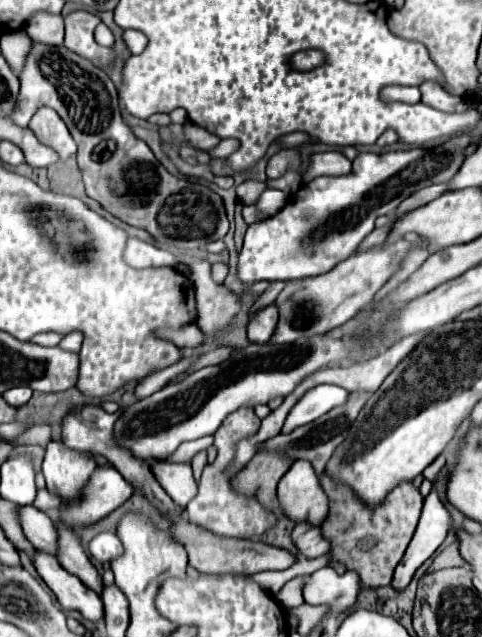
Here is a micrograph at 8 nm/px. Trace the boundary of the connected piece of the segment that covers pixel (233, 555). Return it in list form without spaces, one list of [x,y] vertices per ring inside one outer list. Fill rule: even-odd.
[[[182,524],[182,528],[170,528],[174,536],[178,536],[178,542],[184,544],[188,550],[188,564],[194,566],[198,572],[208,574],[222,574],[222,572],[242,572],[242,574],[256,574],[264,570],[286,570],[296,562],[296,556],[288,550],[264,544],[264,542],[252,542],[252,540],[238,540],[238,538],[222,538],[214,536],[212,532],[206,532],[204,528],[198,528],[196,524]]]

